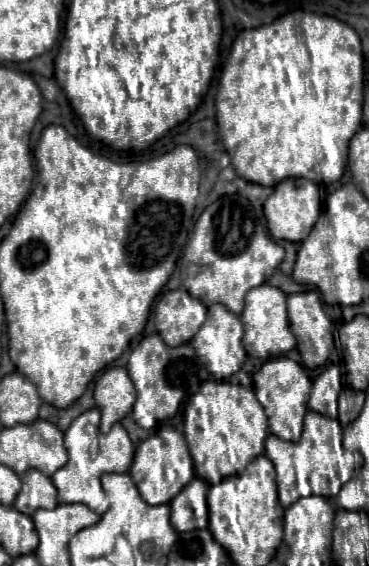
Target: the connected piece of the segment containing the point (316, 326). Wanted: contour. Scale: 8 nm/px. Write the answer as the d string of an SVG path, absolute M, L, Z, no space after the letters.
M308 290L288 296L288 320L296 336L302 364L307 369L323 366L334 346L332 322L324 312L318 292Z

